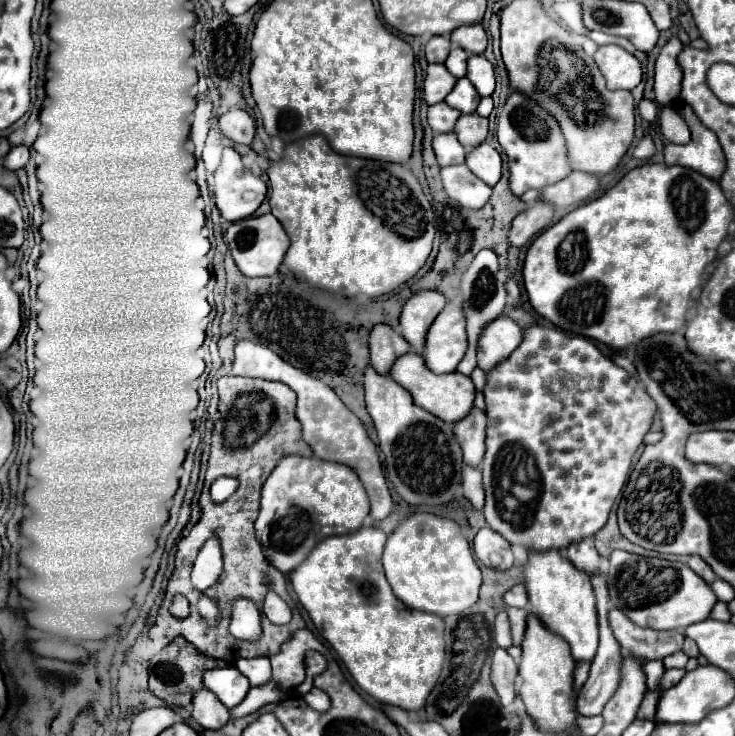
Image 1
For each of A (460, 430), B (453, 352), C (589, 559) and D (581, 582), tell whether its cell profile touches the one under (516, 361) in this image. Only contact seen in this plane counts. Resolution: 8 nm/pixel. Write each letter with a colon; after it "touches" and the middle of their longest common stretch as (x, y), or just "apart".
A: touches (484, 438)
B: apart
C: touches (578, 541)
D: touches (546, 550)

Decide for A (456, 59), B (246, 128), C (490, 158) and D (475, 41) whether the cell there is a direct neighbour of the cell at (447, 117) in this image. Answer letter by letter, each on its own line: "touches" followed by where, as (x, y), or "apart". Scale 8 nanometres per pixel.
A: apart
B: apart
C: apart
D: apart

